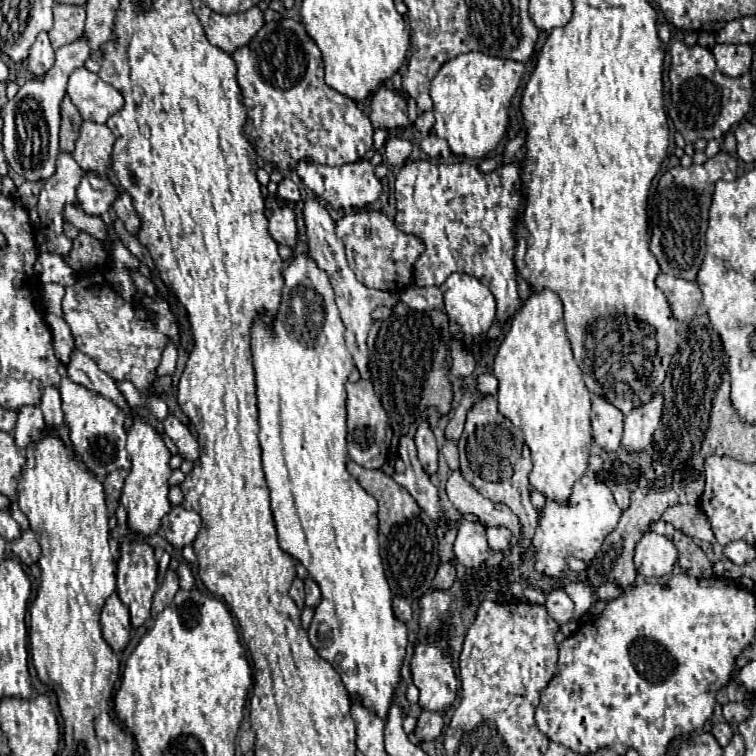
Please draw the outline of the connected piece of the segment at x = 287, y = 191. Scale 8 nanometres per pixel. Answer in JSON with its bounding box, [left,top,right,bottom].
[277,177,299,201]

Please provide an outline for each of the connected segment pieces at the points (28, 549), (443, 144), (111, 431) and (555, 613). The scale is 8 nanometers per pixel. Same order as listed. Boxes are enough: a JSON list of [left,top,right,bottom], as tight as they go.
[[11,529,41,565],[421,133,452,159],[57,361,131,479],[547,589,573,623]]

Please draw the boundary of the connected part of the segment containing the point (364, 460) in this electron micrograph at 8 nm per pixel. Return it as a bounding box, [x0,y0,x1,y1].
[347,379,387,469]

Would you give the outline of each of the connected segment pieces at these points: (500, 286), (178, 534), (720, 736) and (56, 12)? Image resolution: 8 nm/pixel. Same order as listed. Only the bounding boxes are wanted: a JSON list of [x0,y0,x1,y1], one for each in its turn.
[[395,161,523,325],[161,505,201,549],[711,723,733,747],[49,5,85,49]]

